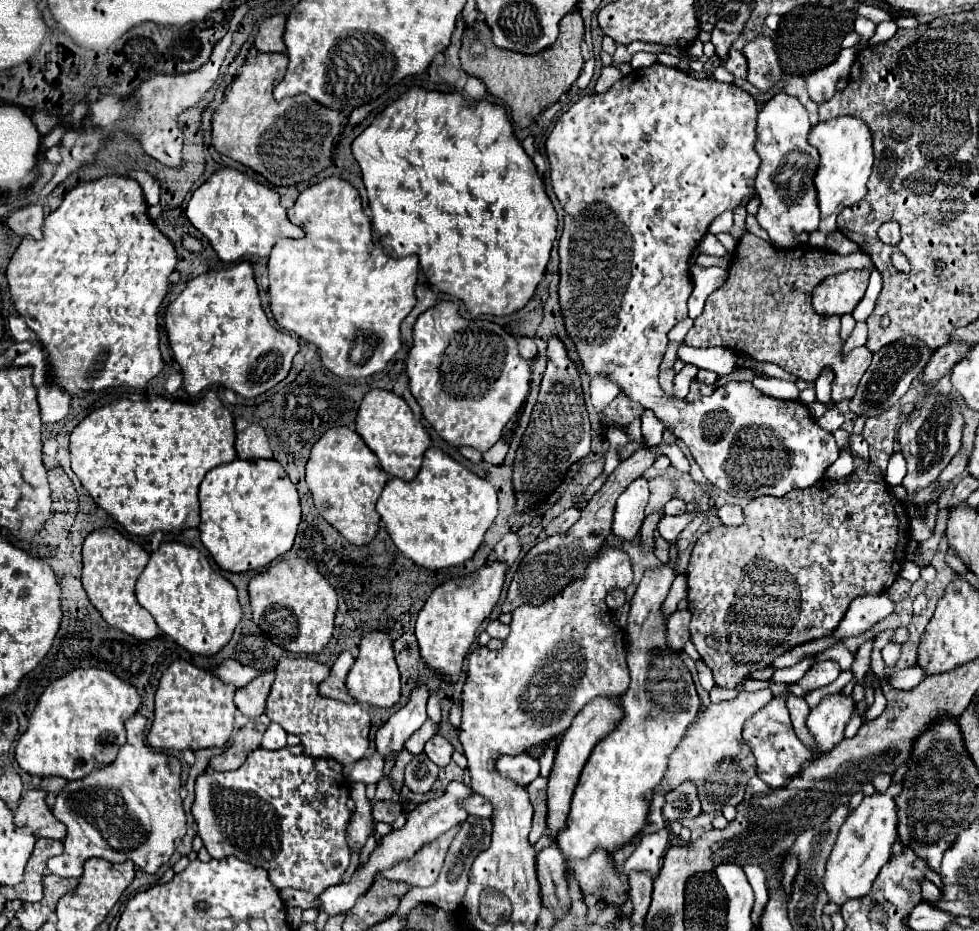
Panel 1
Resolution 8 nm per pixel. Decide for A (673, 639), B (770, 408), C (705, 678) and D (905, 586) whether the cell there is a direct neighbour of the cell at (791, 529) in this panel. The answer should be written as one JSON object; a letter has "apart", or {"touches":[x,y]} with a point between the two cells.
{"A":{"touches":[688,623]},"B":{"touches":[783,494]},"C":{"touches":[709,669]},"D":{"touches":[892,583]}}

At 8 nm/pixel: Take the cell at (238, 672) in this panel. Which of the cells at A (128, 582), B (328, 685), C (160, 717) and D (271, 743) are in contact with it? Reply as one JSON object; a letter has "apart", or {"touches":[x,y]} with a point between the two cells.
{"A":"apart","B":"apart","C":{"touches":[223,680]},"D":"apart"}

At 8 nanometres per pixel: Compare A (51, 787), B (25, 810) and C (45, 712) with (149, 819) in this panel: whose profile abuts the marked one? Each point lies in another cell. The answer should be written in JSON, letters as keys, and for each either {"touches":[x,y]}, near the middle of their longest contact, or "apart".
{"A":{"touches":[59,793]},"B":{"touches":[61,823]},"C":{"touches":[114,759]}}

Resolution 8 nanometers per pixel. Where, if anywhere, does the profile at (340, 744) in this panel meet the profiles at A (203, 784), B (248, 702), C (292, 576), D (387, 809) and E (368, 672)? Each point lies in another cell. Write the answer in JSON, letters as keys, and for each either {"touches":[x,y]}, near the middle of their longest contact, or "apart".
{"A":{"touches":[319,756]},"B":{"touches":[269,691]},"C":{"touches":[298,655]},"D":"apart","E":{"touches":[362,703]}}

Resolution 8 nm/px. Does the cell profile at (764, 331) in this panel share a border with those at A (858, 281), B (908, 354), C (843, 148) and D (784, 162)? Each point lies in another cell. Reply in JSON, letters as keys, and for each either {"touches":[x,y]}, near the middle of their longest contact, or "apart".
{"A":{"touches":[824,279]},"B":{"touches":[861,376]},"C":{"touches":[815,247]},"D":{"touches":[782,250]}}

